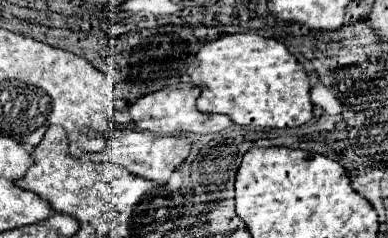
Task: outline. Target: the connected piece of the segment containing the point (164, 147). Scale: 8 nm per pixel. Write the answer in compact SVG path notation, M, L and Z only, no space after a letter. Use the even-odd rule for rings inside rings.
M111 130L107 134L107 148L97 154L85 154L83 160L91 162L111 162L125 166L131 174L149 178L155 182L167 182L173 170L189 156L191 140L183 134L179 136L155 136L151 132L135 132L135 130Z

